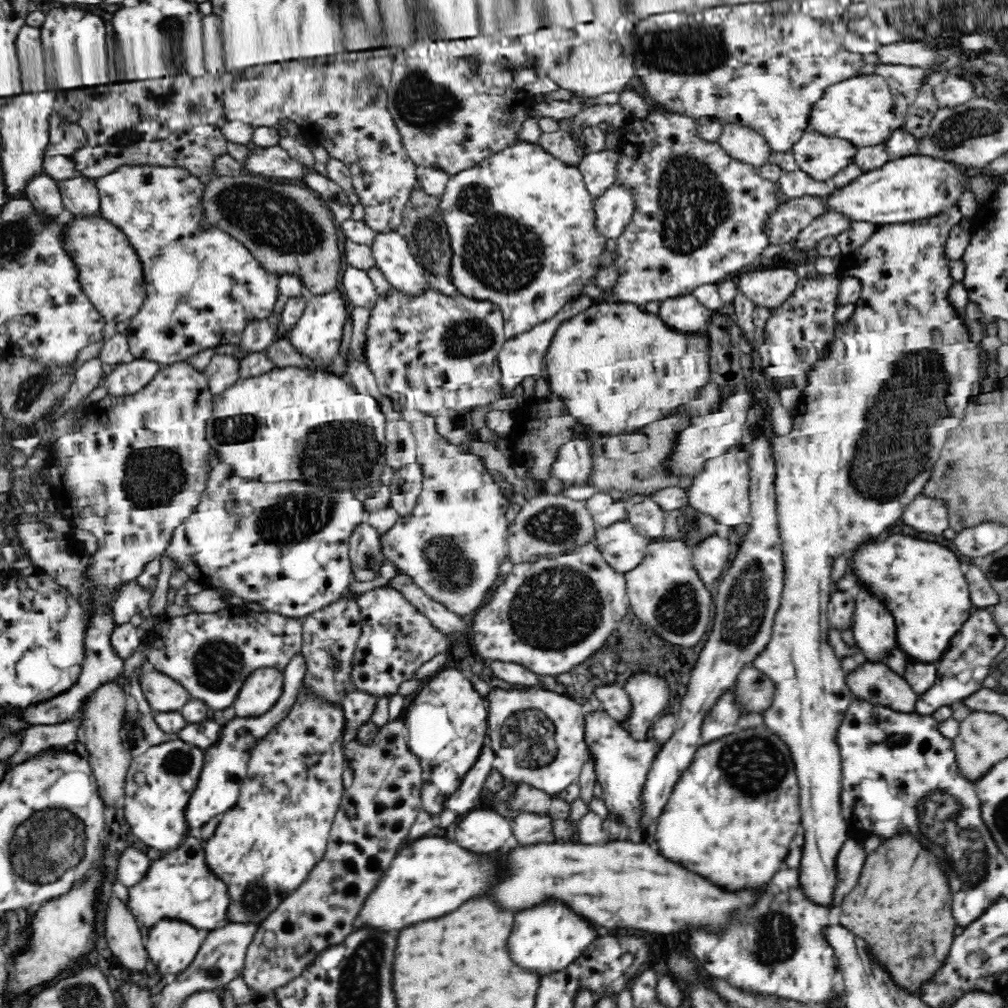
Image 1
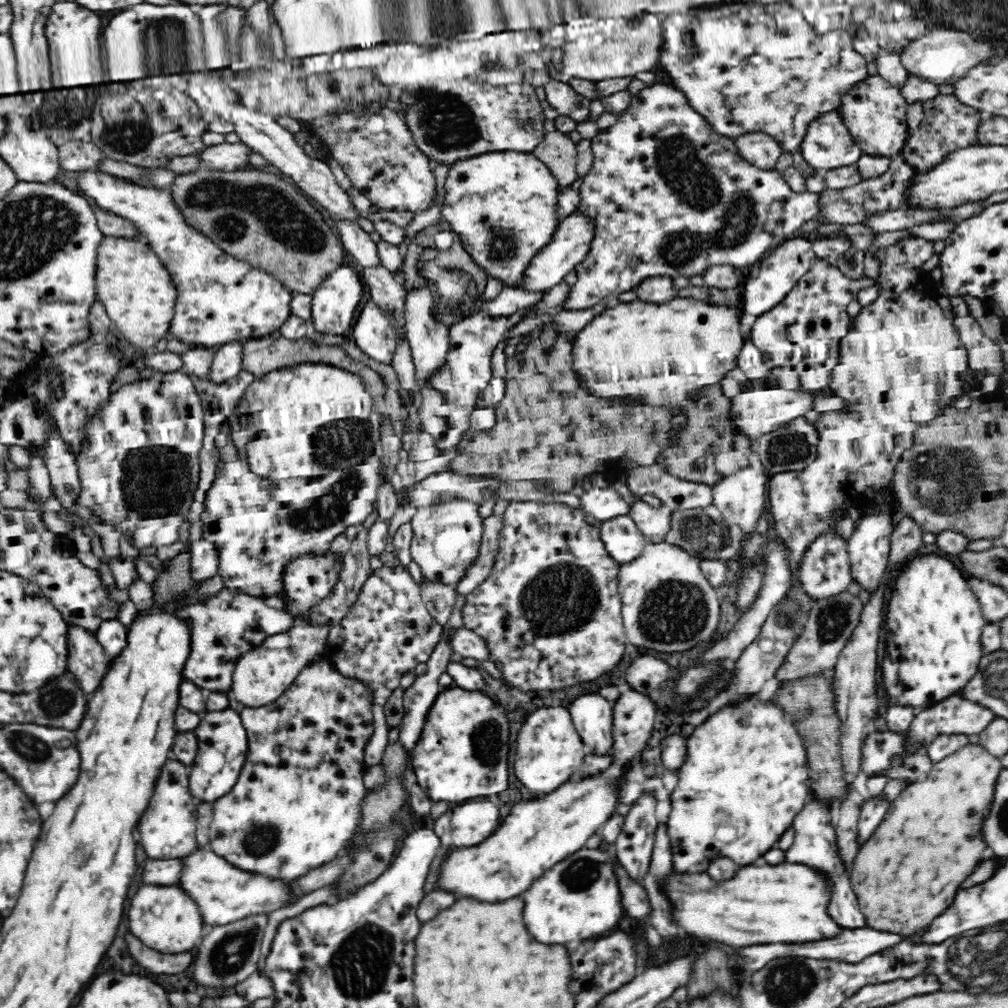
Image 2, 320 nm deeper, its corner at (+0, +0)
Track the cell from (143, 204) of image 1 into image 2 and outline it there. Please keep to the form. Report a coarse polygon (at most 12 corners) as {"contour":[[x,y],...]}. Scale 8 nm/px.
{"contour":[[80,186],[128,220],[176,294],[167,333],[263,339],[290,291],[190,225],[168,187]]}

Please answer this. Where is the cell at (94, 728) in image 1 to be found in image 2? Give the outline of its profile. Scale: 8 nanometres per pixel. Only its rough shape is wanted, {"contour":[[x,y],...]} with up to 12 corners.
{"contour":[[68,628],[68,671],[88,704],[113,659],[96,637]]}

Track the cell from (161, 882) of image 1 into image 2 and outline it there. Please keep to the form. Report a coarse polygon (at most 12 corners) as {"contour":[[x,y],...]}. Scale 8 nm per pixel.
{"contour":[[212,850],[182,858],[178,886],[204,923],[283,908],[292,883],[232,868]]}

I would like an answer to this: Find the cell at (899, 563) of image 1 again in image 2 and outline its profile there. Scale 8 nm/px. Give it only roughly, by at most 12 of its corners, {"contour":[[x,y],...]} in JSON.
{"contour":[[908,558],[884,610],[891,703],[956,694],[983,655],[964,570]]}

